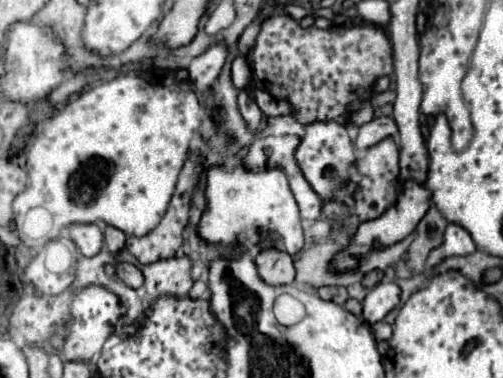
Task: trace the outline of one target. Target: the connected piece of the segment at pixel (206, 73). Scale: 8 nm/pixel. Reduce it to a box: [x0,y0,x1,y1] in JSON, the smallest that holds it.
[179,44,227,96]

